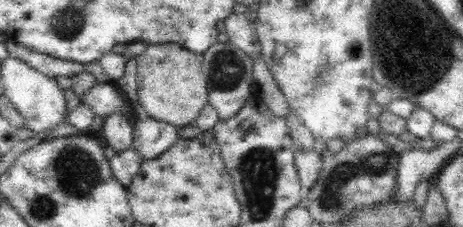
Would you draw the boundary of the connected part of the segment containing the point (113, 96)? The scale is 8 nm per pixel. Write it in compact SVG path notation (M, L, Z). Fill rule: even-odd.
M110 82L94 85L81 99L82 104L89 105L96 115L104 118L110 114L133 117L131 104L125 102Z

